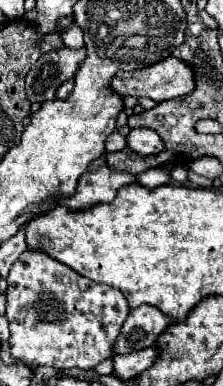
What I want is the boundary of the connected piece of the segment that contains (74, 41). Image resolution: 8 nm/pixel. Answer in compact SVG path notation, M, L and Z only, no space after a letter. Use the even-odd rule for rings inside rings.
M74 23L68 31L64 31L64 33L60 33L62 35L62 41L64 41L64 45L68 45L68 47L84 47L84 41L82 41L82 29Z

